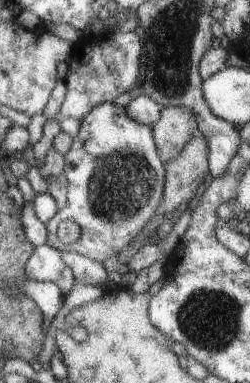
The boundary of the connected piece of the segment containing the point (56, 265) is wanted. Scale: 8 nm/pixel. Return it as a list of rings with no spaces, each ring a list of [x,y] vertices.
[[[47,243],[35,248],[27,261],[24,275],[30,280],[57,283],[64,297],[74,287],[75,273],[64,261],[63,253]]]

